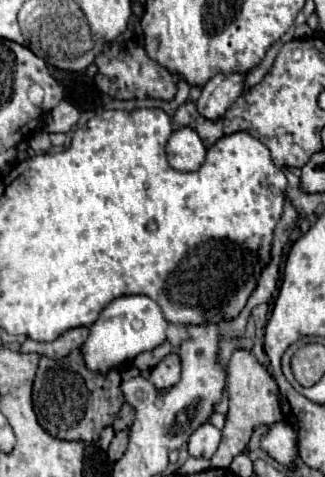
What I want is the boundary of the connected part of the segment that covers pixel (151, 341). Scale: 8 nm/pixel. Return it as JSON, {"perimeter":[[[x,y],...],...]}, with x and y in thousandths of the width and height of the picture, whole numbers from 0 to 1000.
{"perimeter":[[[369,621],[351,625],[277,683],[277,704],[258,717],[258,763],[308,784],[375,771],[388,759],[406,759],[425,742],[474,734],[511,713],[517,675],[492,642],[455,621]]]}

